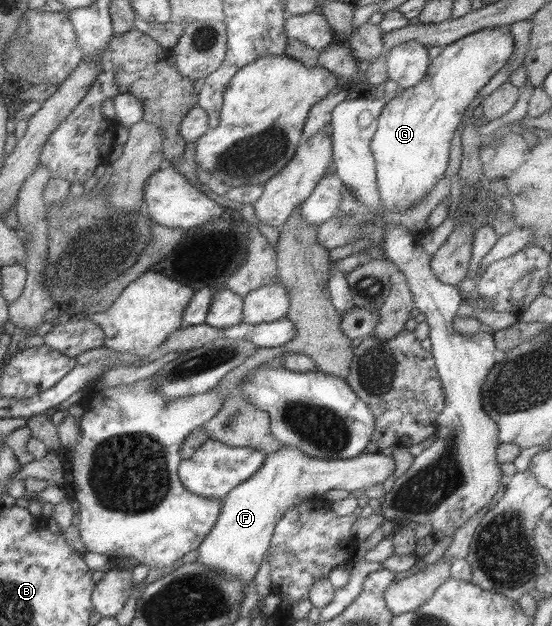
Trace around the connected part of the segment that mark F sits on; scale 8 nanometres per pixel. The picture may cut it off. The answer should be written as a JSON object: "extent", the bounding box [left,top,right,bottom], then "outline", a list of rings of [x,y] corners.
{"extent":[195,447,395,597],"outline":[[[281,447],[275,452],[267,454],[267,459],[253,475],[245,481],[230,489],[221,500],[221,509],[213,527],[197,546],[197,557],[195,562],[208,568],[219,570],[222,575],[235,576],[243,585],[243,597],[245,587],[253,579],[257,571],[263,553],[268,551],[275,524],[284,516],[287,511],[296,505],[311,499],[313,496],[321,496],[329,489],[341,489],[341,491],[353,491],[366,488],[376,483],[383,484],[384,479],[395,469],[393,457],[385,457],[381,453],[361,453],[354,459],[338,459],[327,461],[321,457],[309,457],[301,453],[297,447]]]}

